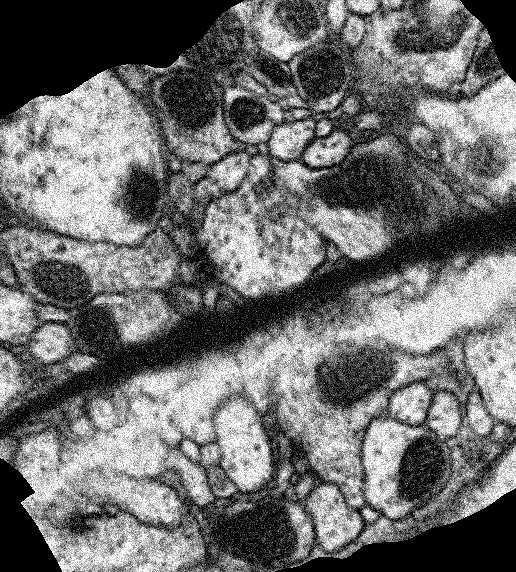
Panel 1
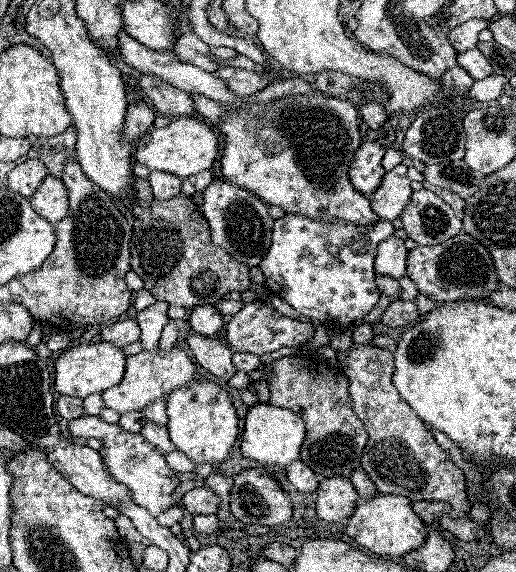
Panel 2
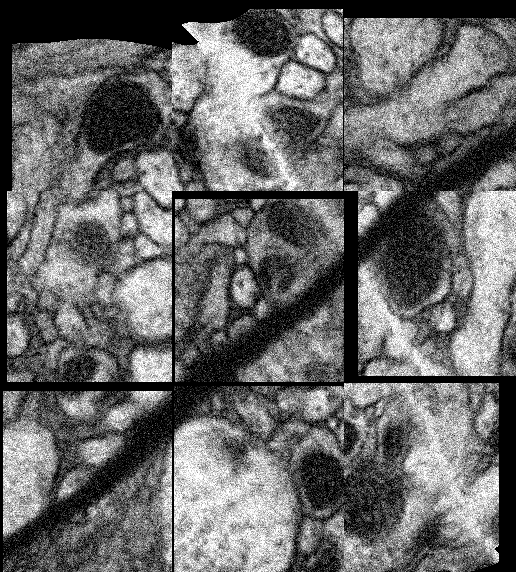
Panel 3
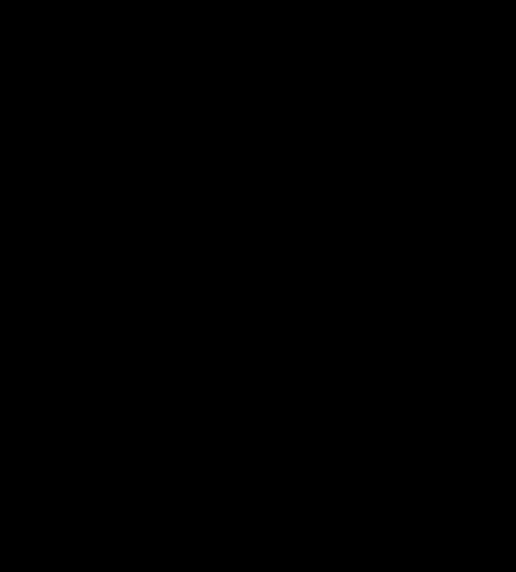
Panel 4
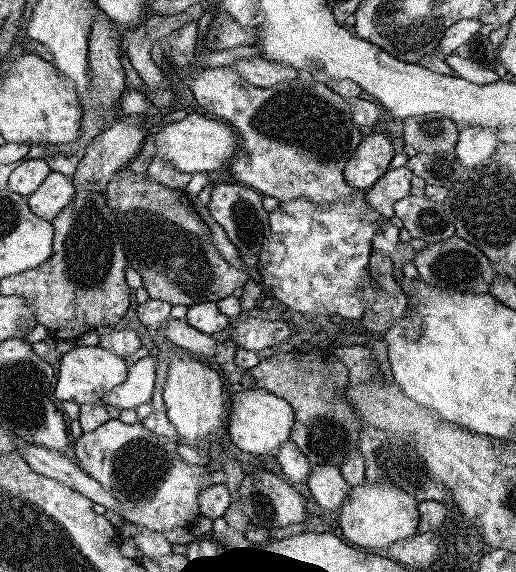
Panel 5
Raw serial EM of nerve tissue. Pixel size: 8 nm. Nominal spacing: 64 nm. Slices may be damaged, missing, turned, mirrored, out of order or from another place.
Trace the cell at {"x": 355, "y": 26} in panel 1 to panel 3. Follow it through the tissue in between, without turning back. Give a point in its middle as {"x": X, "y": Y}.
{"x": 475, "y": 393}

